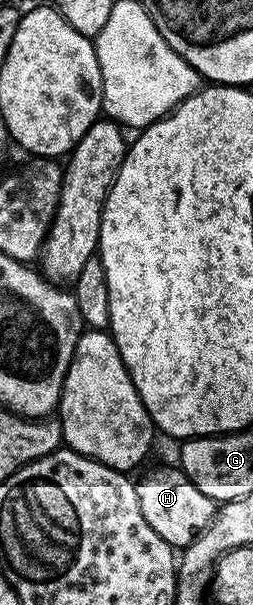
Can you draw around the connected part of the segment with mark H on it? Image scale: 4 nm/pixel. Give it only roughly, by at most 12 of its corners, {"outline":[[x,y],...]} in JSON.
{"outline":[[181,470],[137,479],[140,512],[169,546],[185,548],[216,503]]}

